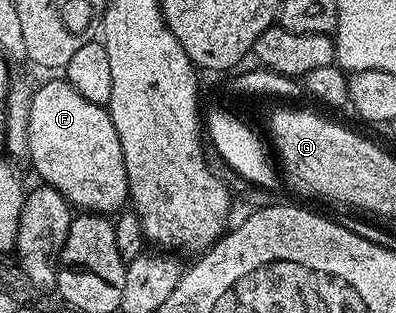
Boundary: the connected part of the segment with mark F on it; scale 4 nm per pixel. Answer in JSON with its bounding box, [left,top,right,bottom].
[28,80,129,216]

